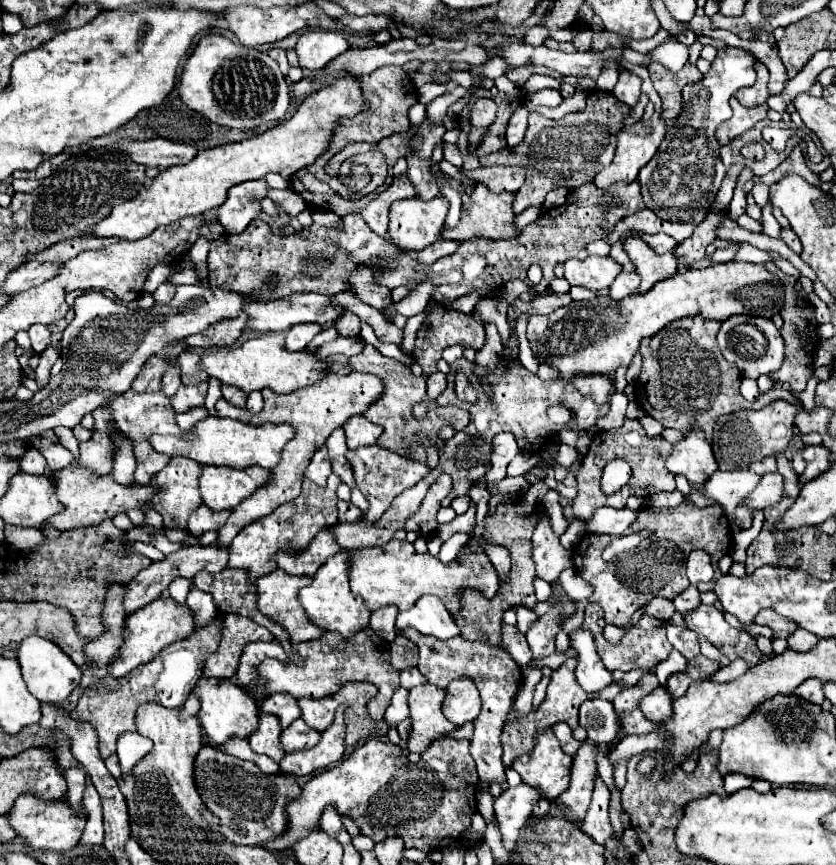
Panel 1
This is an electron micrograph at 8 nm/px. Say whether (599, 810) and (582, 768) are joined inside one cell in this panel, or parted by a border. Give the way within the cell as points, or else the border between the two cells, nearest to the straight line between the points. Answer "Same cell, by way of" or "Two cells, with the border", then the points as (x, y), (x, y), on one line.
Two cells, with the border (580, 825), (584, 822), (587, 810), (589, 809), (592, 800), (592, 791), (594, 790), (595, 780), (598, 775)

